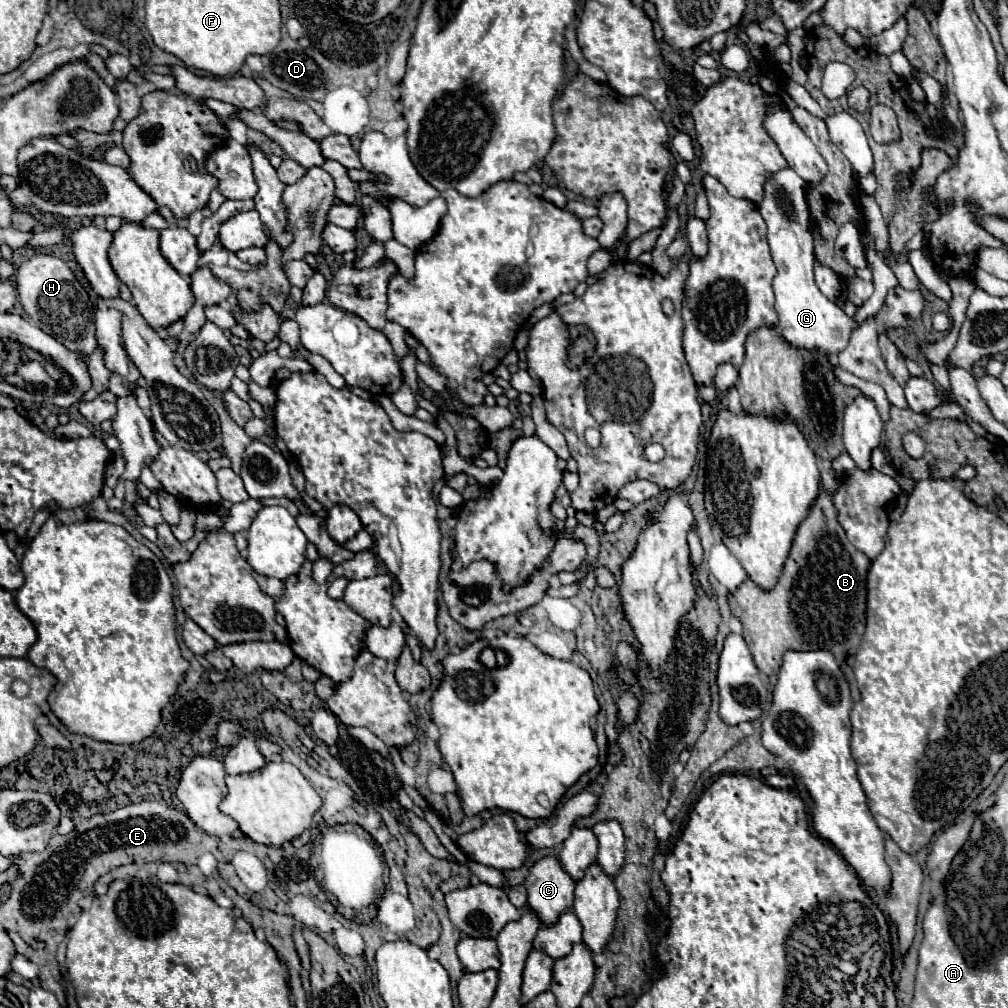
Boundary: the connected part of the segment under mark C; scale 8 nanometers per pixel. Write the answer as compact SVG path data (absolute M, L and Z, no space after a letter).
M548 854L540 858L530 868L524 886L528 892L528 906L540 916L542 924L556 922L558 914L572 908L576 882L566 874L556 856Z

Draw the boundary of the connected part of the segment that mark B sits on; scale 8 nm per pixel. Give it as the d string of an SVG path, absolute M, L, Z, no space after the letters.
M820 490L806 518L796 530L788 560L784 562L780 584L772 590L762 590L750 578L746 578L734 592L730 592L730 608L740 618L744 628L744 640L752 652L756 666L764 674L778 670L782 654L786 650L818 650L826 648L834 652L842 664L850 682L852 700L860 700L856 688L852 660L858 652L858 644L866 628L866 578L870 570L870 558L858 552L844 534L844 528L836 520L836 508L832 494Z

